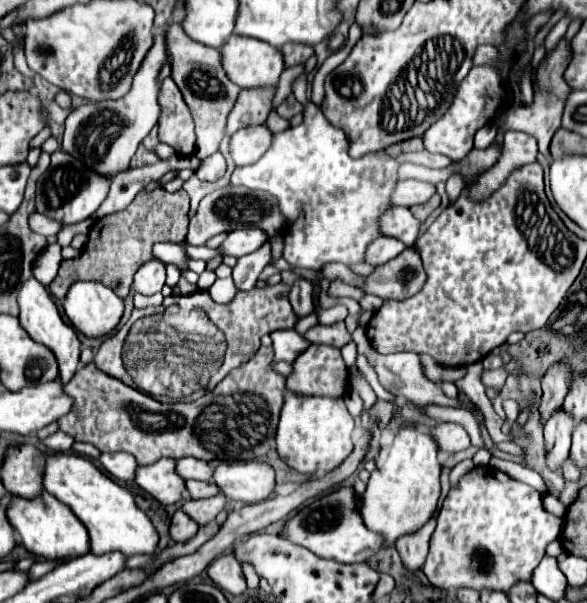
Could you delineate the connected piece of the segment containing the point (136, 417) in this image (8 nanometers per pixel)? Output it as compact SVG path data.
M260 347L242 367L236 367L226 375L210 395L204 395L192 403L160 403L150 395L124 385L118 379L96 369L94 363L82 365L74 379L64 385L64 391L74 399L74 407L68 415L64 415L58 423L60 429L74 437L74 441L84 441L96 445L102 453L116 453L126 451L136 457L138 465L156 463L162 457L182 459L182 457L196 457L202 461L252 461L264 457L272 445L278 427L280 409L284 403L284 389L286 377L270 371L270 359L274 359L272 347Z

